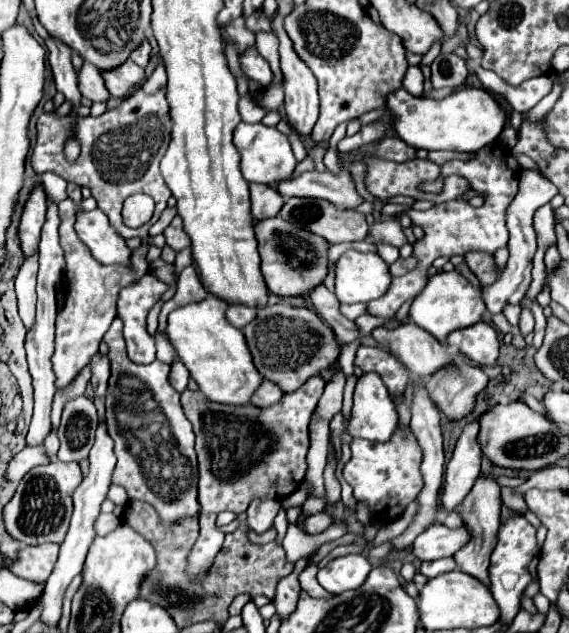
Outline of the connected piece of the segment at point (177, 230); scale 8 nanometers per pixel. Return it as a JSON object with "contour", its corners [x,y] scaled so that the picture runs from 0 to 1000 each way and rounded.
{"contour":[[[311,340],[301,355],[286,365],[290,378],[293,378],[293,387],[304,393],[304,397],[318,397],[325,390],[336,390],[336,378],[329,374],[325,362],[322,362],[322,346]]]}

